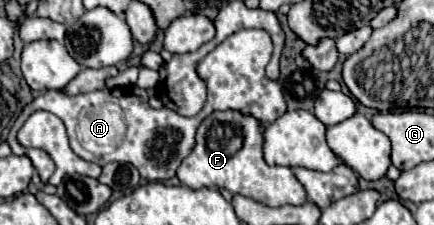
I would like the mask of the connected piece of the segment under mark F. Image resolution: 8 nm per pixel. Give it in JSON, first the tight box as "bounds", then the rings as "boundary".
{"bounds":[177,111,307,207],"boundary":[[[213,111],[201,121],[195,133],[193,151],[181,161],[177,179],[191,187],[223,187],[231,193],[251,197],[269,207],[303,205],[307,201],[305,187],[297,181],[291,167],[267,165],[263,159],[263,129],[253,115],[241,111]]]}

